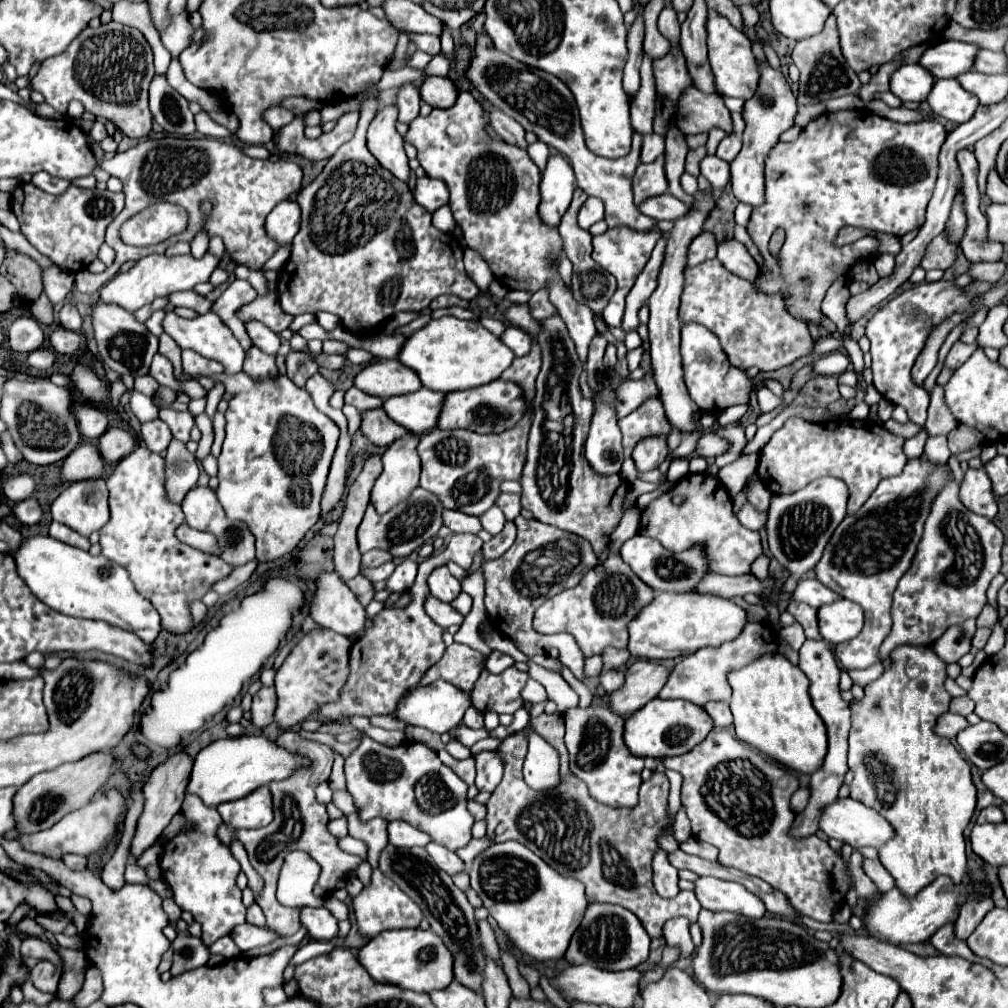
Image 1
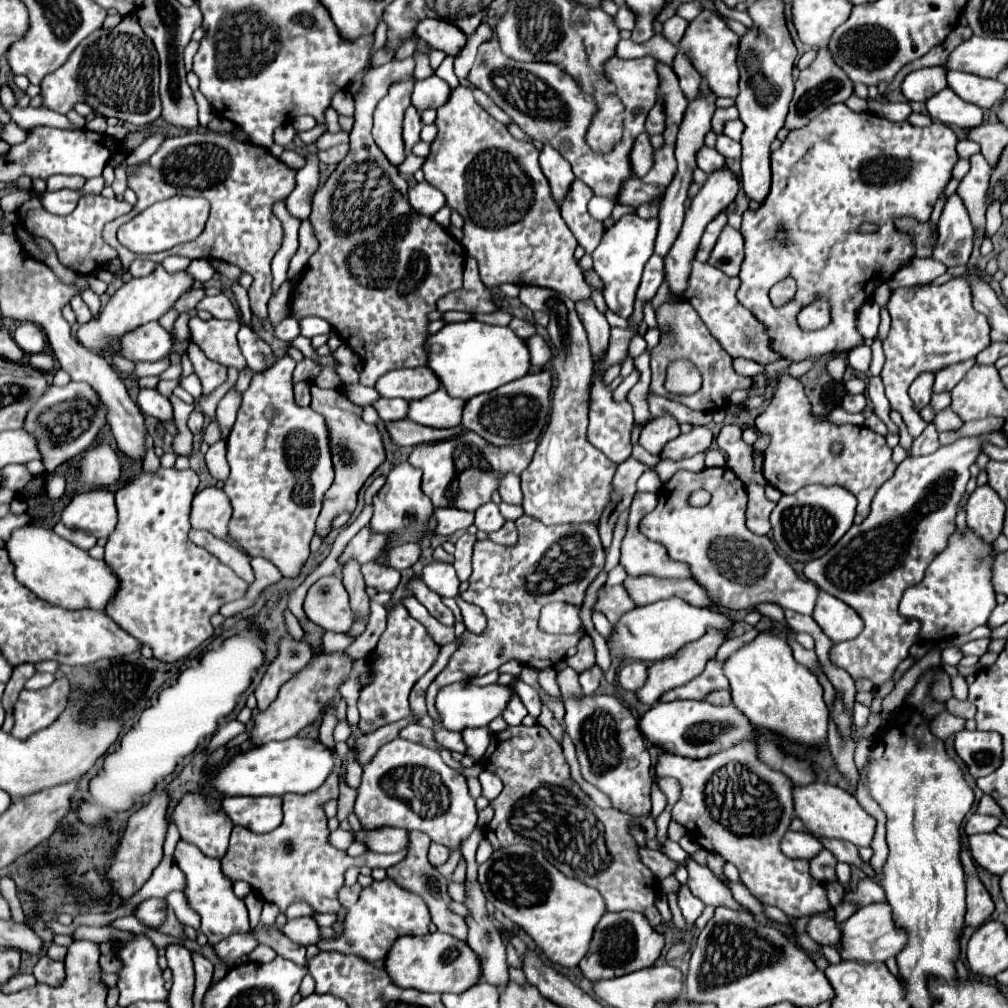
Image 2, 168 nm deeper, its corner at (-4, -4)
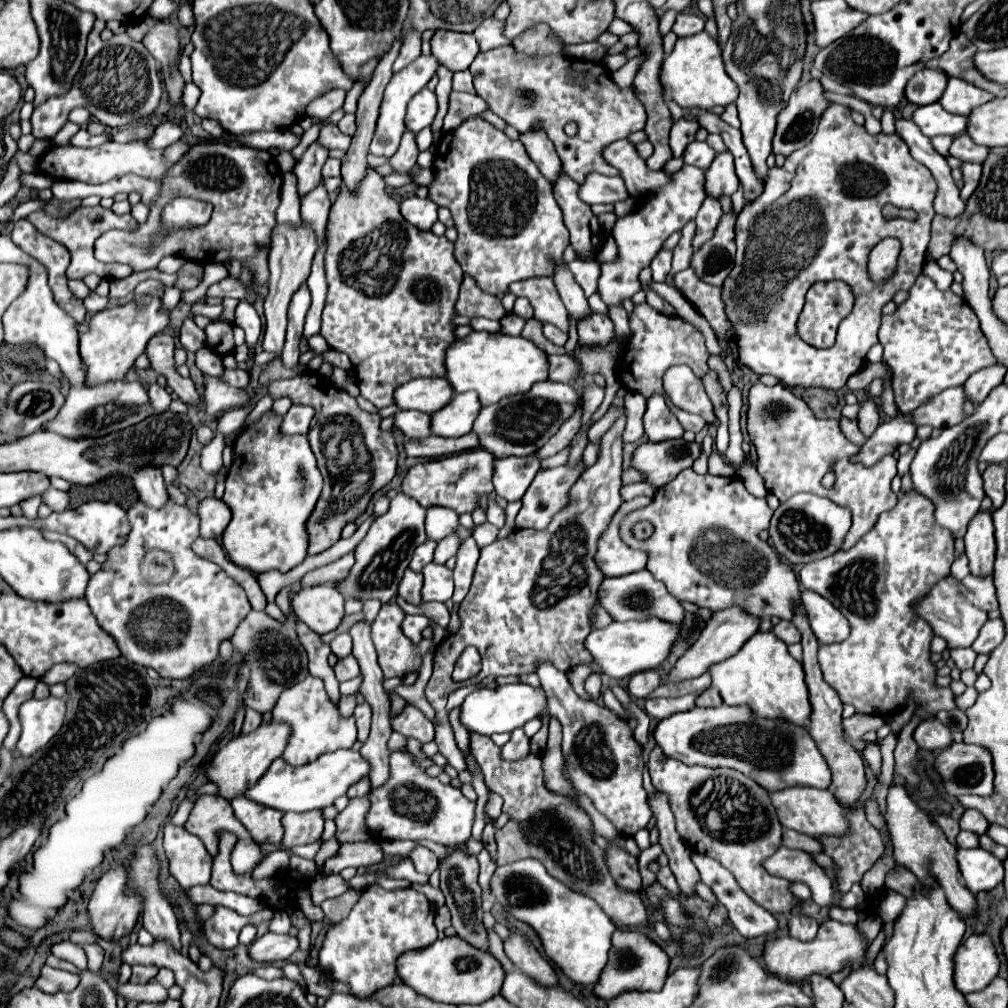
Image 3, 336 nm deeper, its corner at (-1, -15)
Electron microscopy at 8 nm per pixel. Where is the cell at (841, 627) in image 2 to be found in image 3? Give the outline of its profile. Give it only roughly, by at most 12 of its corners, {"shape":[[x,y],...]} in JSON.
{"shape":[[804,588],[800,600],[822,644],[846,640],[850,626],[824,596]]}

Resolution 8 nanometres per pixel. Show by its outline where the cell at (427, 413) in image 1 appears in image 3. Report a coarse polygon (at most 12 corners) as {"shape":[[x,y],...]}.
{"shape":[[476,392],[456,394],[432,414],[432,434],[468,434],[482,404]]}

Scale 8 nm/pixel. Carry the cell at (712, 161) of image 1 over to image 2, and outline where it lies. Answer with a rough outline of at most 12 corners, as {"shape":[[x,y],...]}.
{"shape":[[703,147],[697,167],[707,175],[725,167],[717,149]]}

